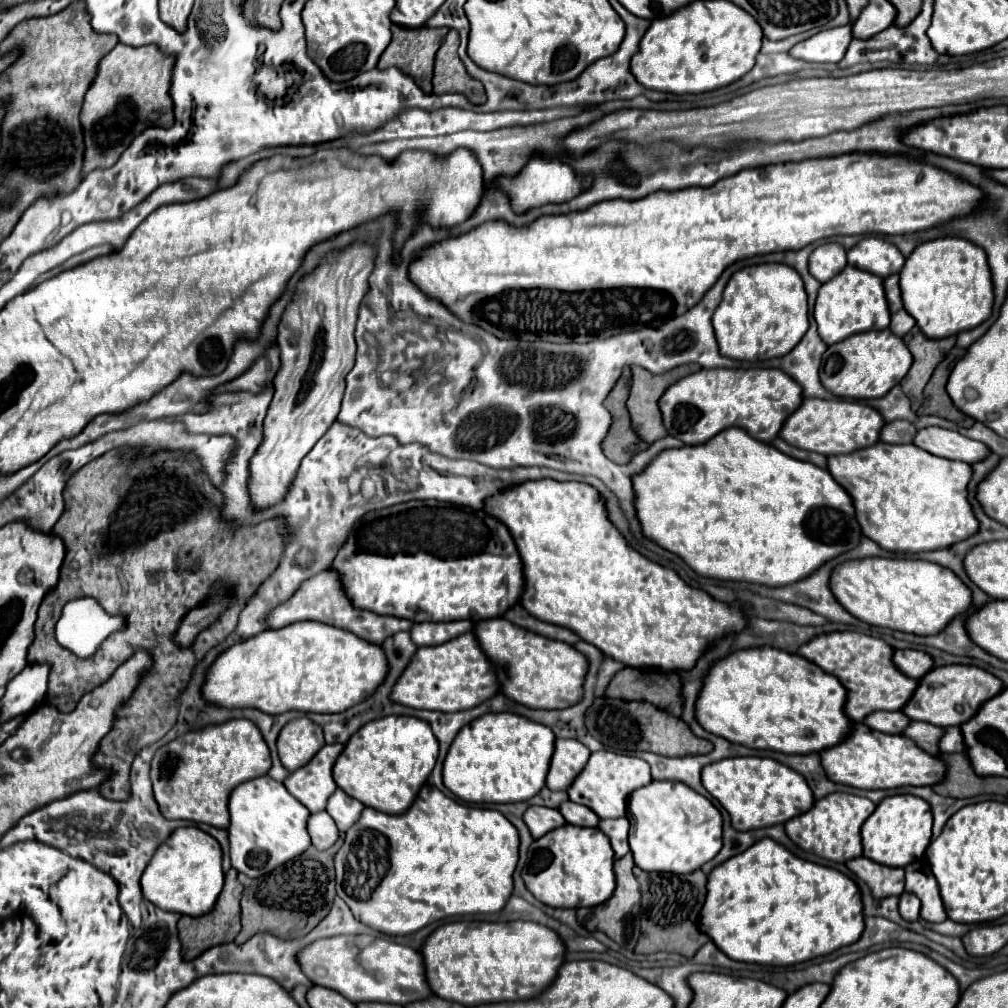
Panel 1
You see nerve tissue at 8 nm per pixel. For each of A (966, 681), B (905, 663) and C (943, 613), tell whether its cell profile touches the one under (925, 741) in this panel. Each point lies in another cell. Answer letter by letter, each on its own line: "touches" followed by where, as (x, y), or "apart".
A: touches (929, 723)
B: apart
C: apart

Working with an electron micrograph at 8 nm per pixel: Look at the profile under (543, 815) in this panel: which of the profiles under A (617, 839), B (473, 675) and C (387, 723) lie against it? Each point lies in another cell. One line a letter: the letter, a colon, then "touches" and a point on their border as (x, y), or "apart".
A: apart
B: apart
C: apart

